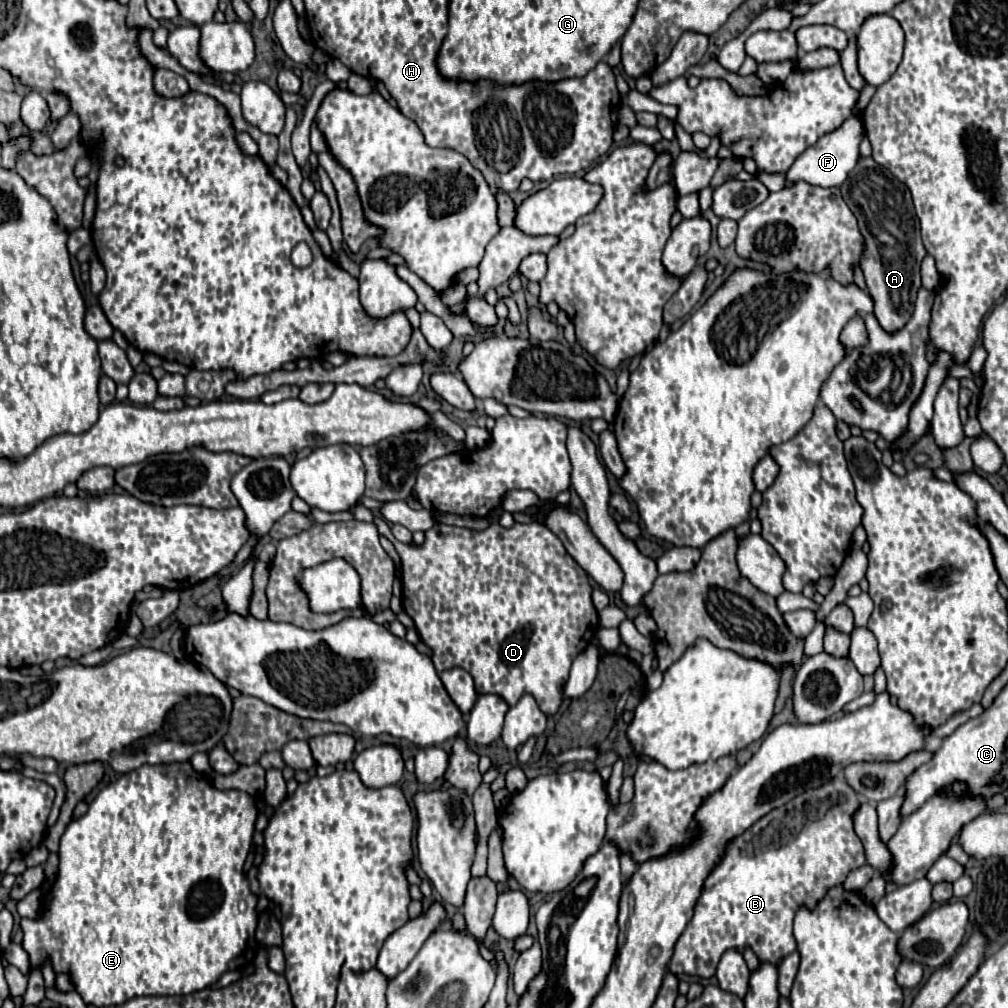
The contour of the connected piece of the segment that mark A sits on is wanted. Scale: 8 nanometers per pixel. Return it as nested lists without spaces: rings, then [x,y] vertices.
[[[862,158],[840,190],[864,234],[866,252],[860,268],[868,284],[868,294],[874,300],[874,316],[886,332],[894,334],[906,326],[914,312],[914,298],[920,290],[920,262],[926,256],[910,190],[872,158]]]

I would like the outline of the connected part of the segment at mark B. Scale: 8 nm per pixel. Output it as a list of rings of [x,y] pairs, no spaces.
[[[832,780],[818,790],[806,790],[806,794],[790,800],[784,808],[780,808],[780,812],[762,816],[744,834],[730,840],[726,844],[722,862],[718,862],[702,886],[694,914],[674,946],[668,972],[674,976],[688,974],[698,978],[712,978],[726,950],[744,952],[744,948],[752,948],[760,962],[770,964],[776,964],[786,954],[794,952],[796,942],[792,934],[792,922],[796,910],[802,906],[814,906],[818,898],[826,896],[826,890],[842,884],[850,870],[866,864],[864,846],[854,834],[852,826],[852,814],[858,806],[858,794],[844,780]]]

